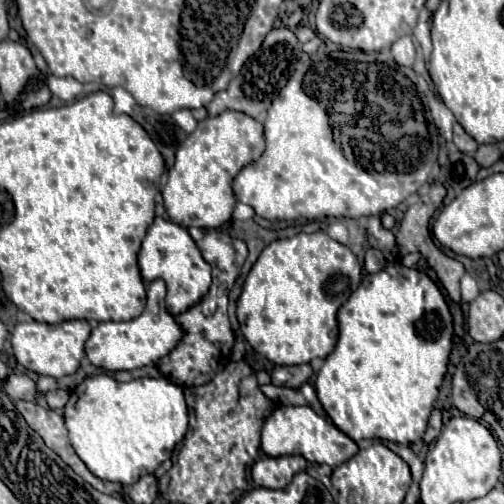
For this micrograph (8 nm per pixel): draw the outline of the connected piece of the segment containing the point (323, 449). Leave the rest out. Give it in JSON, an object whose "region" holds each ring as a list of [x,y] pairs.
{"region":[[[279,405],[267,417],[261,429],[261,449],[271,457],[285,457],[285,455],[303,455],[309,463],[325,463],[325,465],[341,465],[349,461],[357,451],[357,443],[341,433],[331,421],[319,417],[308,406]]]}

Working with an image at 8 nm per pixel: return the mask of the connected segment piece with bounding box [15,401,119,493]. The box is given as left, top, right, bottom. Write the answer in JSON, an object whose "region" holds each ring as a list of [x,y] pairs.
{"region":[[[17,401],[15,403],[17,411],[25,417],[27,425],[41,435],[41,439],[45,441],[45,445],[49,449],[53,449],[77,475],[81,475],[89,485],[93,485],[95,489],[103,491],[103,493],[115,493],[119,491],[119,485],[109,483],[109,481],[101,481],[97,479],[85,465],[83,461],[77,457],[75,449],[69,443],[67,437],[67,427],[65,421],[59,413],[55,413],[53,409],[39,405],[37,401]]]}

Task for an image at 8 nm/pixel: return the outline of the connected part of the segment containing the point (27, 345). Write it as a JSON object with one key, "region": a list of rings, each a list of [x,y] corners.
{"region":[[[73,319],[63,321],[57,325],[39,323],[39,321],[27,321],[17,323],[11,333],[11,347],[17,363],[21,363],[25,369],[37,373],[37,375],[49,375],[49,377],[65,377],[77,371],[81,359],[85,357],[85,341],[91,333],[91,327],[87,321]]]}

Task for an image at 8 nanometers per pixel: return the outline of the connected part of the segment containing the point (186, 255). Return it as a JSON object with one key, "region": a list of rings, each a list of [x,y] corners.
{"region":[[[157,217],[153,225],[147,229],[147,235],[139,251],[139,271],[145,283],[151,283],[155,279],[163,279],[167,283],[167,311],[171,315],[189,311],[207,295],[211,287],[211,267],[201,257],[187,229],[163,217]]]}

